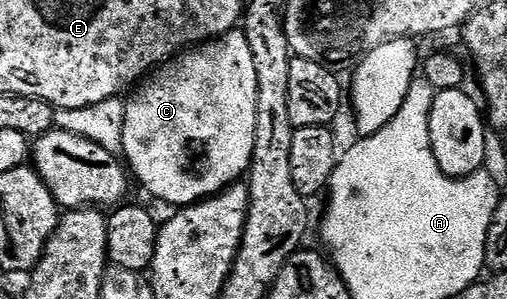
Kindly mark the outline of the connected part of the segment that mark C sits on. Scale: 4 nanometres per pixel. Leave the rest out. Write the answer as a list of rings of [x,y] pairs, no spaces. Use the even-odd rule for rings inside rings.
[[[234,29],[218,39],[182,50],[156,68],[133,93],[125,104],[123,159],[132,178],[136,182],[138,179],[155,198],[174,203],[177,209],[188,207],[210,195],[220,195],[248,172],[255,149],[257,82],[244,30]]]

